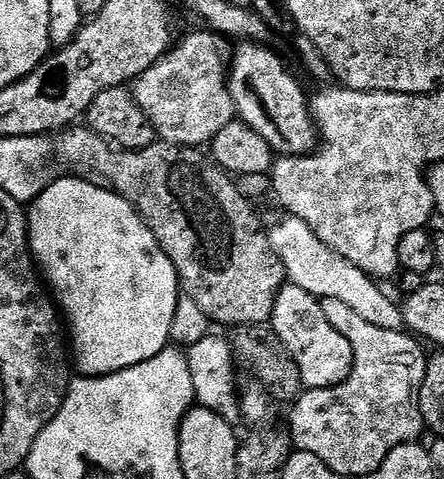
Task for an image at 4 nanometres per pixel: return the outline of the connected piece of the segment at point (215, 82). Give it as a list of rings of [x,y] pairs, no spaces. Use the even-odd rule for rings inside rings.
[[[210,29],[199,30],[174,43],[165,57],[157,60],[133,83],[137,104],[162,141],[192,148],[210,143],[225,124],[236,117],[227,87],[229,58],[223,55],[224,39]],[[203,142],[203,143],[202,143]]]

